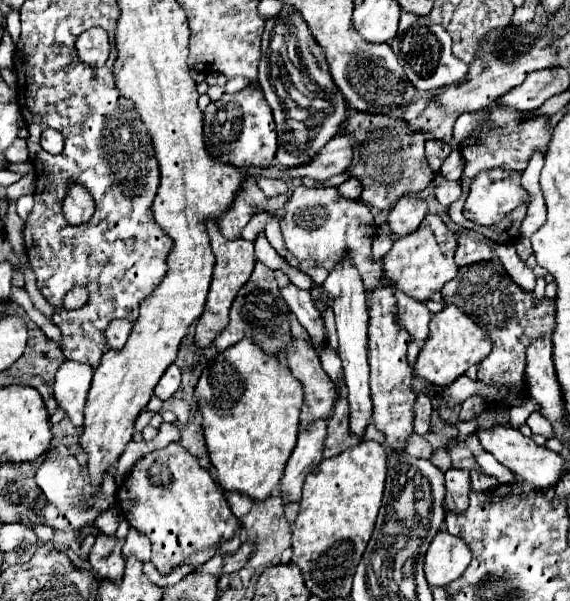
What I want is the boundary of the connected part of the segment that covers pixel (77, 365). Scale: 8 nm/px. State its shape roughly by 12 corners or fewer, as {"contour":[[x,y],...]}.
{"contour":[[66,360],[56,372],[54,398],[82,426],[92,366]]}

